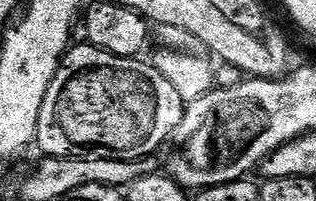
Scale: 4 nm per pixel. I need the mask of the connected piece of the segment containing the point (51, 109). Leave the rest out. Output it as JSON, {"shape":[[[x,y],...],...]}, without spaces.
{"shape":[[[88,42],[78,43],[70,47],[65,53],[65,58],[61,62],[61,69],[55,74],[51,86],[47,90],[47,98],[43,98],[43,110],[39,110],[39,126],[37,127],[36,147],[41,147],[45,151],[44,155],[49,158],[79,158],[80,160],[94,160],[95,158],[107,158],[108,160],[143,160],[154,155],[153,151],[160,149],[170,134],[183,122],[187,104],[181,100],[179,92],[175,90],[171,82],[167,80],[153,67],[152,63],[141,58],[126,58],[116,56],[110,52],[99,50],[95,45]]]}

